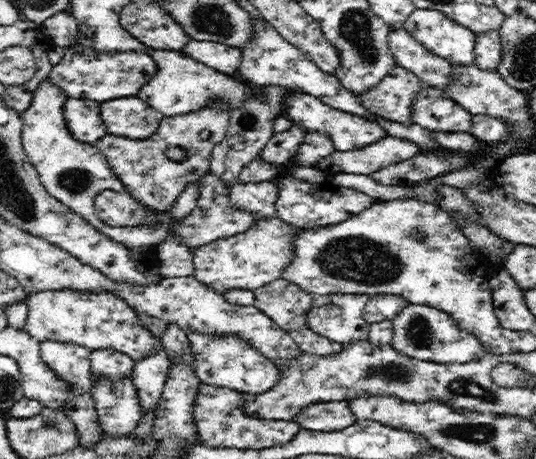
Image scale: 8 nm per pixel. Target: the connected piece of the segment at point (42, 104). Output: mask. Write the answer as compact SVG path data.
M43 80L31 105L20 114L22 146L29 161L35 166L40 182L55 199L64 203L75 214L79 214L99 234L109 237L109 239L123 245L126 249L147 249L157 246L169 233L169 213L159 213L163 215L163 220L165 220L165 225L161 226L159 230L145 229L145 226L114 228L101 222L96 216L94 203L99 195L99 189L97 189L97 183L93 181L93 173L89 173L85 169L85 163L89 161L89 157L97 155L100 151L99 148L92 145L78 142L69 134L62 114L62 107L66 98L63 94L57 93L57 90L53 90L53 87L49 86L49 82Z

